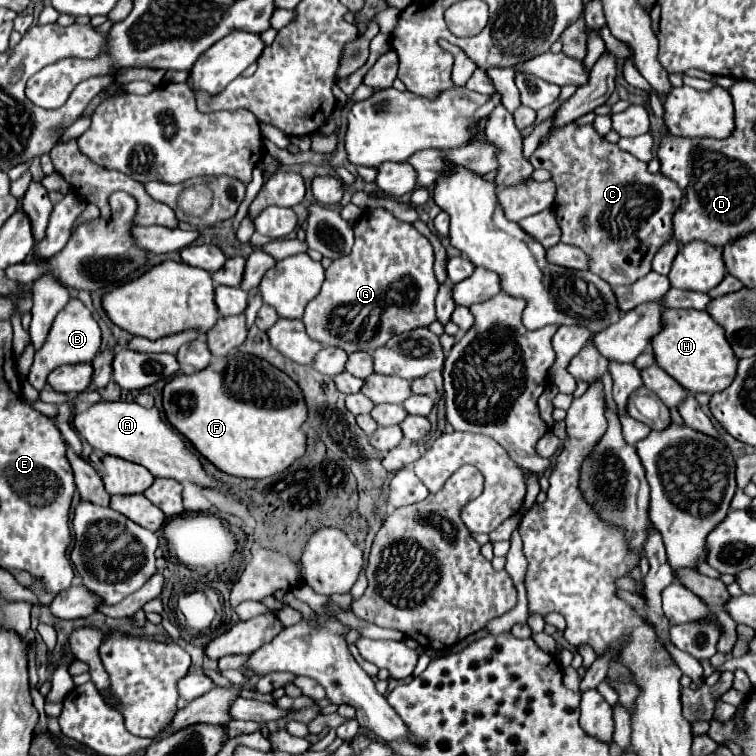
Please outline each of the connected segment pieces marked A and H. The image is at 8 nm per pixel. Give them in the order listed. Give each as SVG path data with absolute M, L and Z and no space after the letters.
M133 400L119 402L97 402L85 412L73 416L73 428L85 438L93 450L109 456L145 466L155 478L173 478L179 482L193 482L197 486L219 486L201 466L201 456L187 448L182 435L169 423L159 418L159 410L145 408Z
M667 308L661 320L663 328L651 340L659 368L663 368L689 392L715 394L731 384L737 370L737 358L725 340L723 328L707 312Z

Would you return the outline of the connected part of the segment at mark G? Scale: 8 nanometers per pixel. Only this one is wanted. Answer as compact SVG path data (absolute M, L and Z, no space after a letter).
M387 208L365 210L355 222L355 246L353 250L333 260L325 270L325 282L321 292L307 304L303 324L311 340L325 346L337 346L345 352L373 352L383 346L391 336L413 330L417 326L429 326L435 322L435 296L439 292L439 282L433 274L433 248L429 240L415 230L413 224L397 220Z

